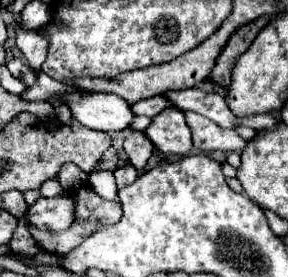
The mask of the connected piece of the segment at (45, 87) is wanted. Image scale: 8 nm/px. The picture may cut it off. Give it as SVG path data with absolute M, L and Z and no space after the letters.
M44 72L38 74L38 84L34 84L32 88L28 88L26 92L20 94L22 100L26 102L36 102L36 100L52 100L56 94L60 92L72 92L70 88L66 88L62 82L52 80L50 76L46 76Z

